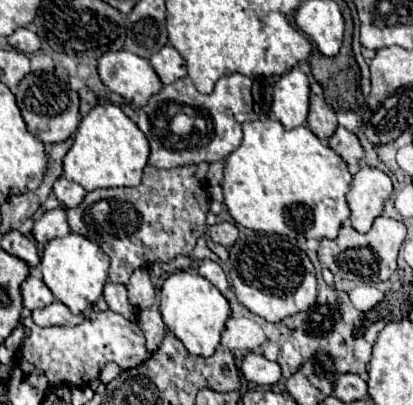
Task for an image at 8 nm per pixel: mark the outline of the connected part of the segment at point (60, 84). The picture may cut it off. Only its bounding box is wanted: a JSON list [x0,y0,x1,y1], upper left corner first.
[16,72,80,144]

